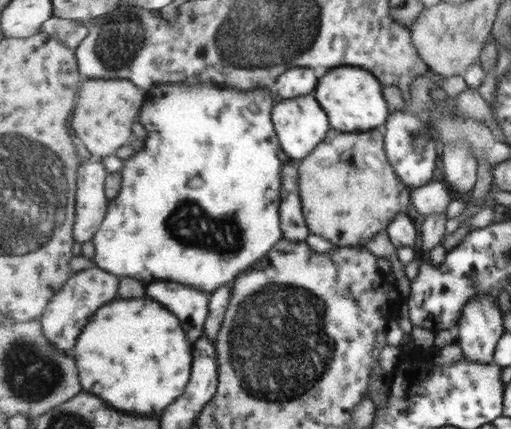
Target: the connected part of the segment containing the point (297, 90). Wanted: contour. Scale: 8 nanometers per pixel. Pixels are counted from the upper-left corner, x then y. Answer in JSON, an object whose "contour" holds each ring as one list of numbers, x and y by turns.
{"contour":[[292,68,278,77,274,85,275,92,279,99,312,94,319,78,320,73,312,68]]}

